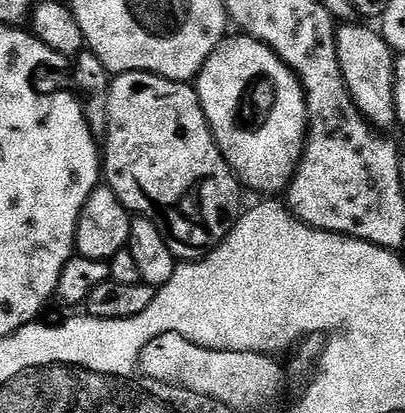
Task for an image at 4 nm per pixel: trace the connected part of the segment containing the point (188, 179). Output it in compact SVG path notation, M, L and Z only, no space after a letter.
M121 72L109 83L108 86L108 135L102 144L102 176L107 187L118 194L118 198L128 207L129 213L145 216L160 228L160 233L166 238L166 246L176 256L177 261L191 262L202 260L212 249L225 240L242 215L240 208L240 192L242 185L236 179L235 172L226 162L222 150L216 145L212 127L208 125L206 114L200 105L200 96L191 83L178 80L167 80L164 76L155 76L153 72Z

